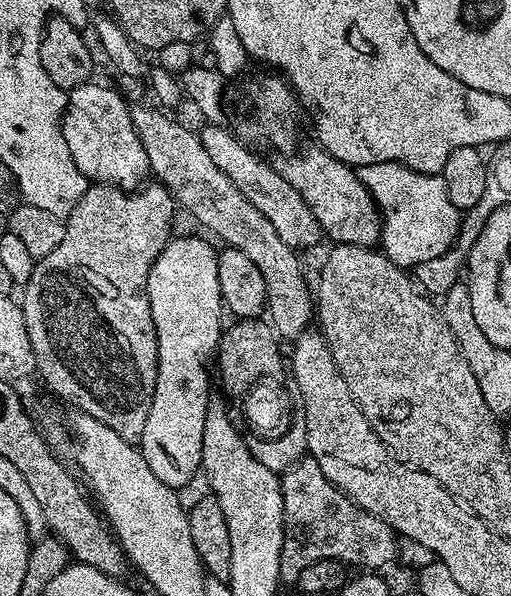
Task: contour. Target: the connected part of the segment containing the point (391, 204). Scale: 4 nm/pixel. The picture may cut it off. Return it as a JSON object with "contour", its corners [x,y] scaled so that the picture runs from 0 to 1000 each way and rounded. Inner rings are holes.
{"contour":[[[730,273],[699,282],[699,290],[748,362],[746,419],[777,448],[814,450],[826,438],[857,433],[888,413],[900,356],[877,337],[863,292],[808,287],[789,273]]]}

